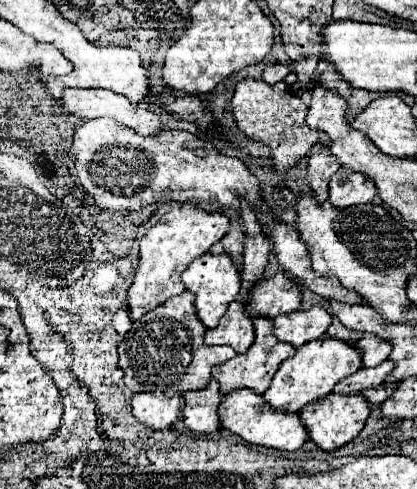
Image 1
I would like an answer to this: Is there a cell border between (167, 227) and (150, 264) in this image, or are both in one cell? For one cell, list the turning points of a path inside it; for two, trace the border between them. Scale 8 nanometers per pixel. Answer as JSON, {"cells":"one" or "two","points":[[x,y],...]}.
{"cells":"one","points":[[148,251]]}

